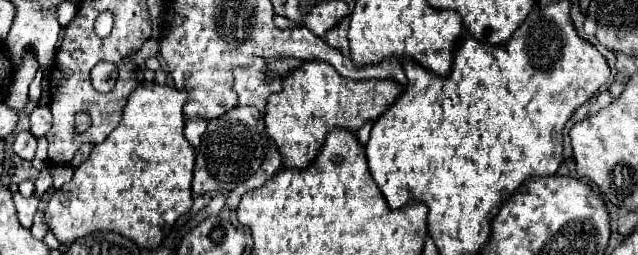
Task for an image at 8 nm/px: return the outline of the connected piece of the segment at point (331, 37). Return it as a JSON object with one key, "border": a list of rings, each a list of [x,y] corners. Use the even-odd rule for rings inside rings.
{"border":[[[348,17],[342,19],[334,29],[330,29],[330,31],[326,33],[324,41],[326,41],[328,45],[332,45],[334,49],[338,49],[344,57],[350,57],[350,51],[348,51],[348,37],[346,37],[346,33],[348,33]]]}

